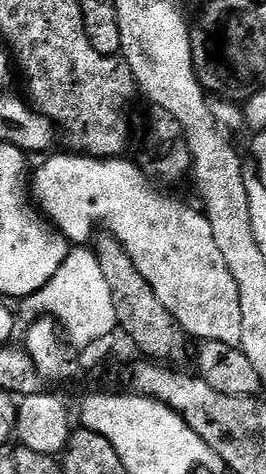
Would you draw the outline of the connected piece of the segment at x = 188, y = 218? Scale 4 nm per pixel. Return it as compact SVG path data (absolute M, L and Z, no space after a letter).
M78 152L62 153L52 153L48 163L33 174L33 194L38 209L47 221L64 234L71 244L90 243L96 233L95 226L103 226L99 228L111 234L122 244L125 252L129 252L133 264L137 264L137 272L145 276L157 300L169 308L171 315L192 339L238 347L241 340L241 296L237 296L237 284L217 243L213 241L213 228L209 228L206 214L198 209L190 210L169 198L162 198L154 190L156 187L149 181L148 175L142 169L139 171L133 163L123 162L127 160L122 157L101 159L89 158Z

